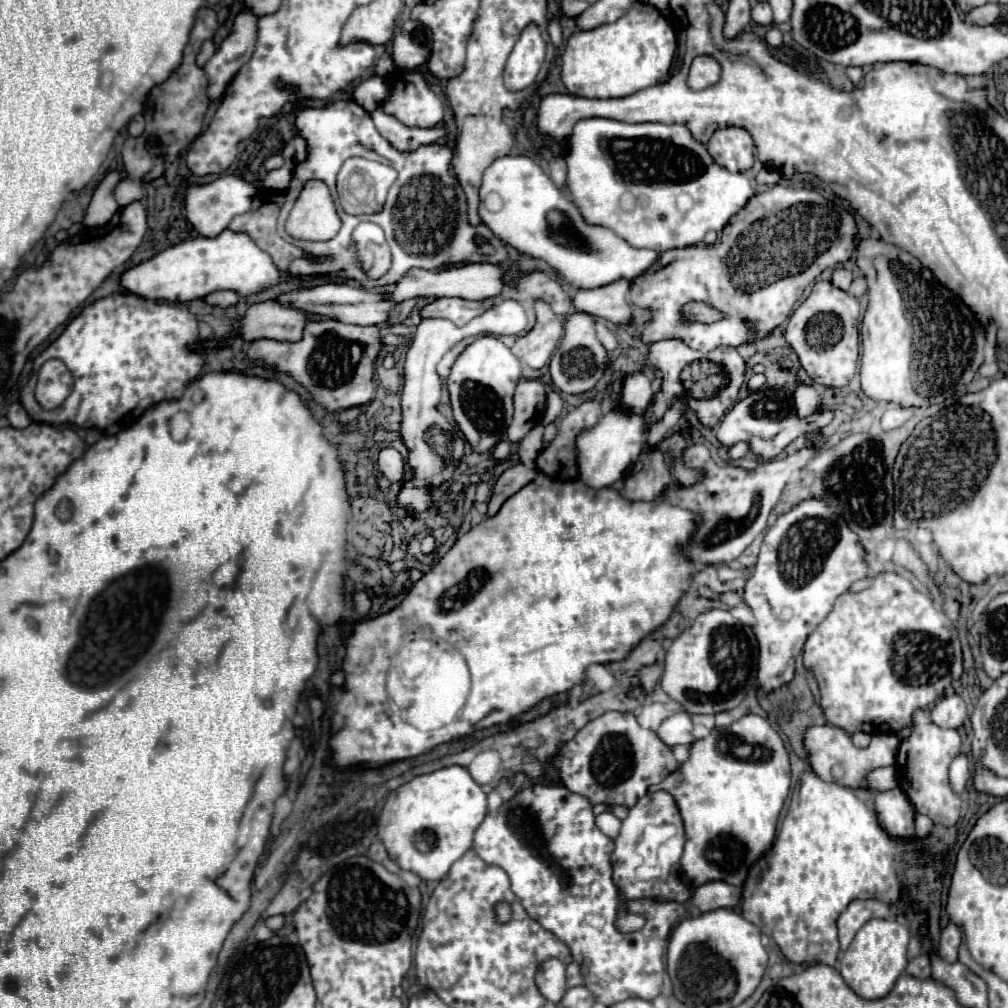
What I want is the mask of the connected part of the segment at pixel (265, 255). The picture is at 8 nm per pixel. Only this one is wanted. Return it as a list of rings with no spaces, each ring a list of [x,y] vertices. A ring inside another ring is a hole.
[[[223,230],[215,238],[197,236],[177,246],[163,250],[147,262],[127,270],[121,278],[121,286],[127,292],[143,298],[167,300],[167,302],[191,302],[201,300],[215,290],[233,290],[239,296],[251,296],[273,288],[283,282],[283,272],[275,266],[269,252],[261,250],[245,232]]]

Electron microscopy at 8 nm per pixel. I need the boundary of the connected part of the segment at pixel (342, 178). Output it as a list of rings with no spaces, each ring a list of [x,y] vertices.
[[[349,158],[337,176],[341,206],[349,214],[375,214],[383,208],[389,186],[397,180],[397,170],[365,160]]]

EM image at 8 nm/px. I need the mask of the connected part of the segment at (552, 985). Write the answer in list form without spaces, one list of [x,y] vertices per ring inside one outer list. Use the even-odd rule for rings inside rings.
[[[557,958],[545,960],[535,974],[535,984],[547,1000],[559,1002],[567,990],[567,986],[565,986],[565,964]]]

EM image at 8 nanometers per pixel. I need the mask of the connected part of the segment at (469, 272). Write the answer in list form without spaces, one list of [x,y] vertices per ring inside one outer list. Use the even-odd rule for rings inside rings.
[[[467,264],[467,266],[459,266],[459,268],[449,268],[443,272],[429,272],[429,270],[409,270],[397,284],[395,290],[389,292],[387,300],[401,304],[405,300],[411,298],[443,298],[443,296],[457,296],[457,298],[465,298],[465,300],[485,300],[485,298],[493,298],[501,292],[503,288],[503,270],[495,264]]]

